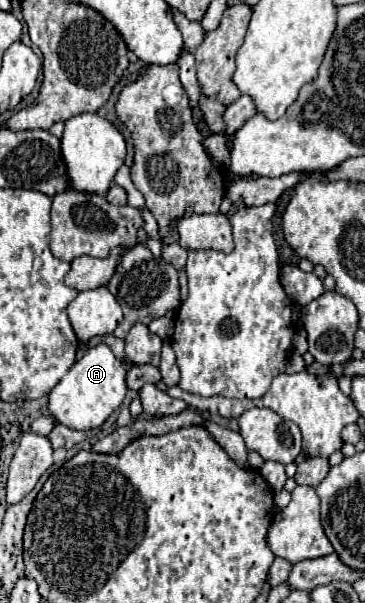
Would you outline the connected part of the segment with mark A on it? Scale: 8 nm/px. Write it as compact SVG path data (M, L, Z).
M107 344L89 348L83 358L79 358L61 378L61 382L49 392L49 414L57 422L75 430L99 428L121 406L127 394L125 374L127 370L123 362L115 358L113 350Z

